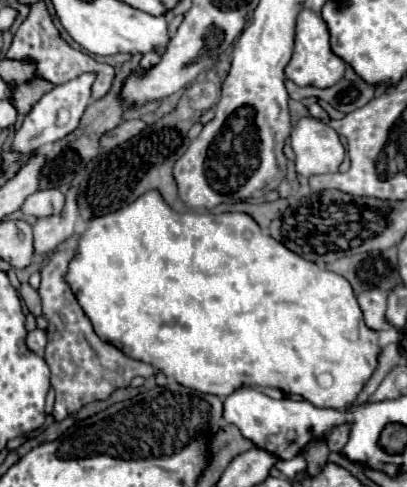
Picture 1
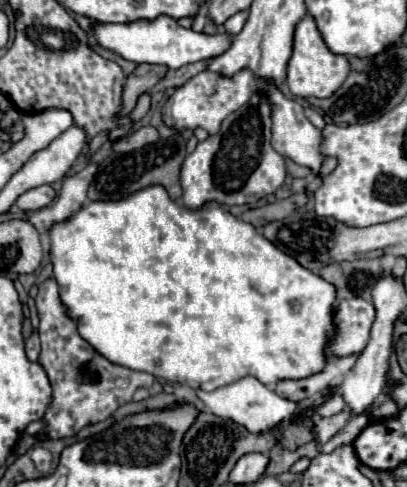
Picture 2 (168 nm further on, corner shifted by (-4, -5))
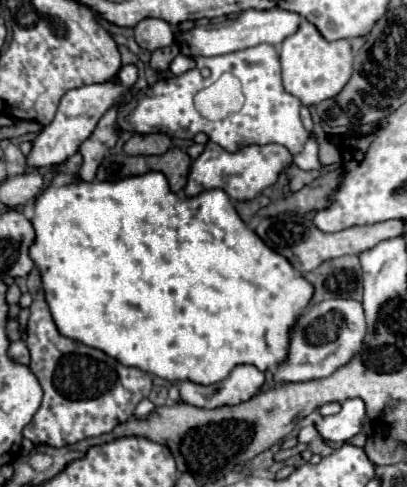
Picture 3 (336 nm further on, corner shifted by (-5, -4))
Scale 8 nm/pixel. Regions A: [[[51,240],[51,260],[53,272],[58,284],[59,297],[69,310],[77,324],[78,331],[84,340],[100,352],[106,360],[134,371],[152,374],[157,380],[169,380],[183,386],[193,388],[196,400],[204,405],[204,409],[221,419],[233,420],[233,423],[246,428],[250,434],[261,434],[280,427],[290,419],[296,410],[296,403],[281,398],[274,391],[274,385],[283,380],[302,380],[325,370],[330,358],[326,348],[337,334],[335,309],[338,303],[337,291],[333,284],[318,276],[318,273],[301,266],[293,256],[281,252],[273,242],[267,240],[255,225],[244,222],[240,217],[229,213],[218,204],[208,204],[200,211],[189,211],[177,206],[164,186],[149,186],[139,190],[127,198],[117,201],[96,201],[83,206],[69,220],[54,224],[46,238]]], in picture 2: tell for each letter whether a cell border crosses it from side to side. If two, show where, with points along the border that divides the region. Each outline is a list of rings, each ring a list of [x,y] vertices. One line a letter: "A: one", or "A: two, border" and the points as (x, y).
A: two, border (272, 386), (262, 383), (252, 375), (246, 375), (210, 391), (198, 389), (194, 392)

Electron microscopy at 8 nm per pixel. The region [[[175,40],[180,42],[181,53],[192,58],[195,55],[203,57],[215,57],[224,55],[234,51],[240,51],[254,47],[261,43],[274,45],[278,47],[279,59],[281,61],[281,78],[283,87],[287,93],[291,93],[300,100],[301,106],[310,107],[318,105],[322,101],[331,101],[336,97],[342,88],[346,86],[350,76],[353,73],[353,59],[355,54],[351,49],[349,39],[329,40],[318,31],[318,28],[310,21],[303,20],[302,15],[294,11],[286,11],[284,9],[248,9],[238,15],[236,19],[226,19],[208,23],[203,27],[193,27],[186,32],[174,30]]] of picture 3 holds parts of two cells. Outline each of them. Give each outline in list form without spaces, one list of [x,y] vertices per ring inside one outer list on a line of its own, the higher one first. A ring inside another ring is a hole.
[[[248,9],[240,13],[236,19],[228,18],[224,22],[219,20],[214,23],[208,23],[208,25],[203,27],[193,27],[186,32],[174,30],[175,40],[180,42],[181,53],[190,58],[195,55],[215,57],[254,47],[261,43],[279,47],[286,38],[298,31],[302,20],[302,15],[294,11],[286,11],[284,9]]]
[[[302,20],[296,33],[278,47],[281,78],[287,93],[300,100],[301,106],[310,107],[322,101],[331,101],[346,86],[353,73],[355,54],[349,39],[329,40],[310,21]]]

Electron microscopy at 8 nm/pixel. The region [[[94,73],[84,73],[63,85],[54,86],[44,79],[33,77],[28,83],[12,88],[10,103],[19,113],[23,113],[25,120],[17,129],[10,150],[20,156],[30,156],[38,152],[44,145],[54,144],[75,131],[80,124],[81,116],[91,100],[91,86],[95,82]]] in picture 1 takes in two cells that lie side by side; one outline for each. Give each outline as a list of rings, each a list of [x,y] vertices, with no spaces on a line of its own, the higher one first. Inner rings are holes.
[[[84,73],[71,81],[56,85],[45,93],[33,107],[25,114],[25,120],[20,129],[17,129],[10,150],[18,153],[20,156],[30,156],[34,152],[38,152],[39,148],[44,145],[54,144],[57,141],[69,135],[71,131],[75,131],[80,124],[81,116],[87,109],[91,100],[91,86],[95,82],[94,73]]]
[[[33,77],[28,83],[23,83],[12,88],[10,103],[19,113],[25,114],[45,95],[51,88],[52,83],[48,83],[44,79]]]

